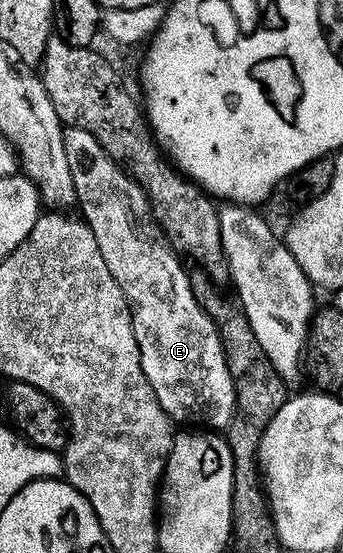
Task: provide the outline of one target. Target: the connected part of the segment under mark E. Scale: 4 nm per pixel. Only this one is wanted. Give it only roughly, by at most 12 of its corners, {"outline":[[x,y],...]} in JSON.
{"outline":[[90,132],[64,143],[79,217],[185,427],[227,431],[234,384],[143,189]]}

